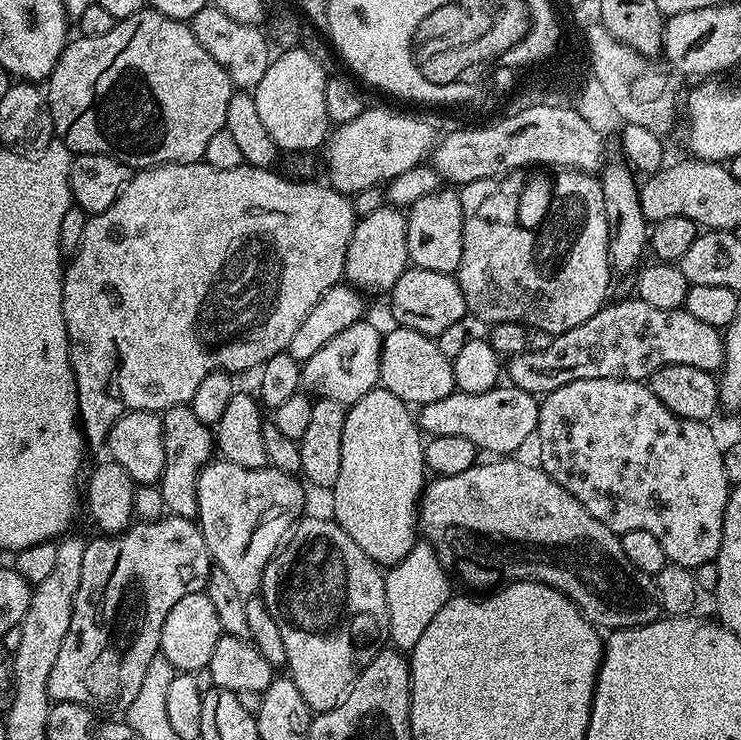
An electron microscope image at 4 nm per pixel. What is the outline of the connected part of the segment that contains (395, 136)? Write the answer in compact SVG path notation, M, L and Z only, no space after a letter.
M365 107L354 122L335 125L322 148L322 164L328 167L327 183L345 194L355 194L387 185L389 180L414 166L425 163L436 147L438 132L428 120L395 112L392 108Z

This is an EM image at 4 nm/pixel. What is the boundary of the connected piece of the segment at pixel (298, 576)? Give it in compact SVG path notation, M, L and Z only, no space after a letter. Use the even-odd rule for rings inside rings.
M310 516L297 523L286 543L266 566L260 592L274 622L278 622L278 631L286 645L287 675L294 686L298 686L298 694L302 694L313 713L319 714L338 704L359 676L362 659L356 648L376 650L389 639L388 607L384 572L376 561L364 553L362 546L358 546L346 530L336 525L335 519Z

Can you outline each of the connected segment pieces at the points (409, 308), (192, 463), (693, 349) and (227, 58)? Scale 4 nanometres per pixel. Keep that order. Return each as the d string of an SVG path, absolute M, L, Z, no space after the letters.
M409 266L402 274L402 278L394 282L390 299L392 299L392 316L399 327L418 330L418 334L426 334L433 338L440 336L442 330L449 328L453 322L465 319L468 312L460 283L451 272L422 270Z
M179 404L177 408L167 408L162 414L162 434L166 446L166 466L162 466L158 485L162 502L171 515L196 520L196 483L200 472L214 456L213 429L204 424L202 418L198 418L198 414L194 414L194 410L188 404Z
M635 298L620 300L617 304L605 303L604 307L594 314L594 318L586 318L582 326L574 326L574 330L566 330L560 336L551 337L545 348L529 347L517 352L506 360L506 376L509 376L511 387L521 388L533 394L547 394L558 390L558 386L566 386L570 382L578 382L586 378L614 378L615 380L647 381L659 368L666 366L694 366L698 370L719 373L724 367L724 337L721 329L706 326L706 322L694 318L694 314L685 312L683 308L674 310L658 310L658 306L649 306Z
M208 2L202 10L198 10L198 14L194 14L190 27L202 50L206 50L206 54L210 54L218 66L227 70L237 89L254 90L258 82L262 82L262 74L266 74L270 55L268 56L268 40L259 32L261 29L257 25L237 22L230 18L230 14L222 14L222 10Z

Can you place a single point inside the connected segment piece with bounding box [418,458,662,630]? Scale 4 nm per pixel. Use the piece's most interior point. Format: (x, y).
(503, 521)

